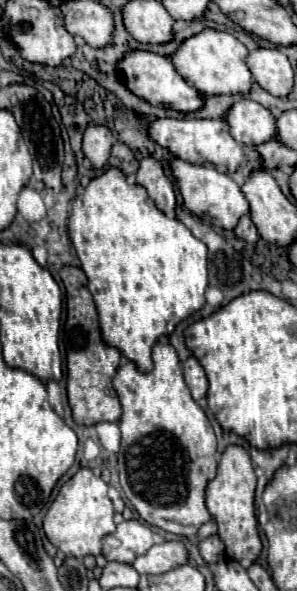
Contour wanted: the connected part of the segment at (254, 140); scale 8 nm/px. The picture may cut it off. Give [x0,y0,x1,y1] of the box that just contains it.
[224,98,276,146]

